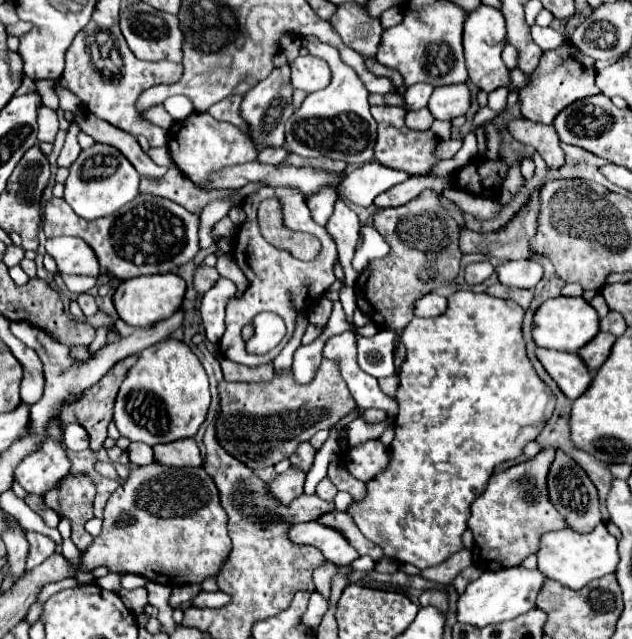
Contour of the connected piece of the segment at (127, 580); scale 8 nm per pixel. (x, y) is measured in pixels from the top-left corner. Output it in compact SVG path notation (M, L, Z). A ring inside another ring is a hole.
M124 573L121 580L121 586L124 589L132 590L139 587L144 587L146 582L147 579L142 576L136 574Z

